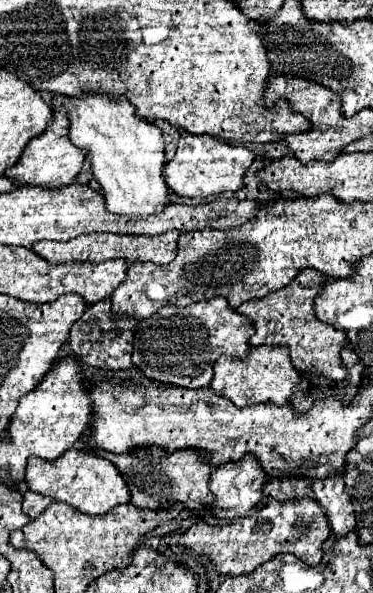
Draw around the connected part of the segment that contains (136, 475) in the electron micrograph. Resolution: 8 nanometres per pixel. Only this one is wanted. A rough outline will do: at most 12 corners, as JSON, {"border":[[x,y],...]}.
{"border":[[137,446],[113,454],[115,464],[139,508],[209,508],[213,466],[185,448]]}

